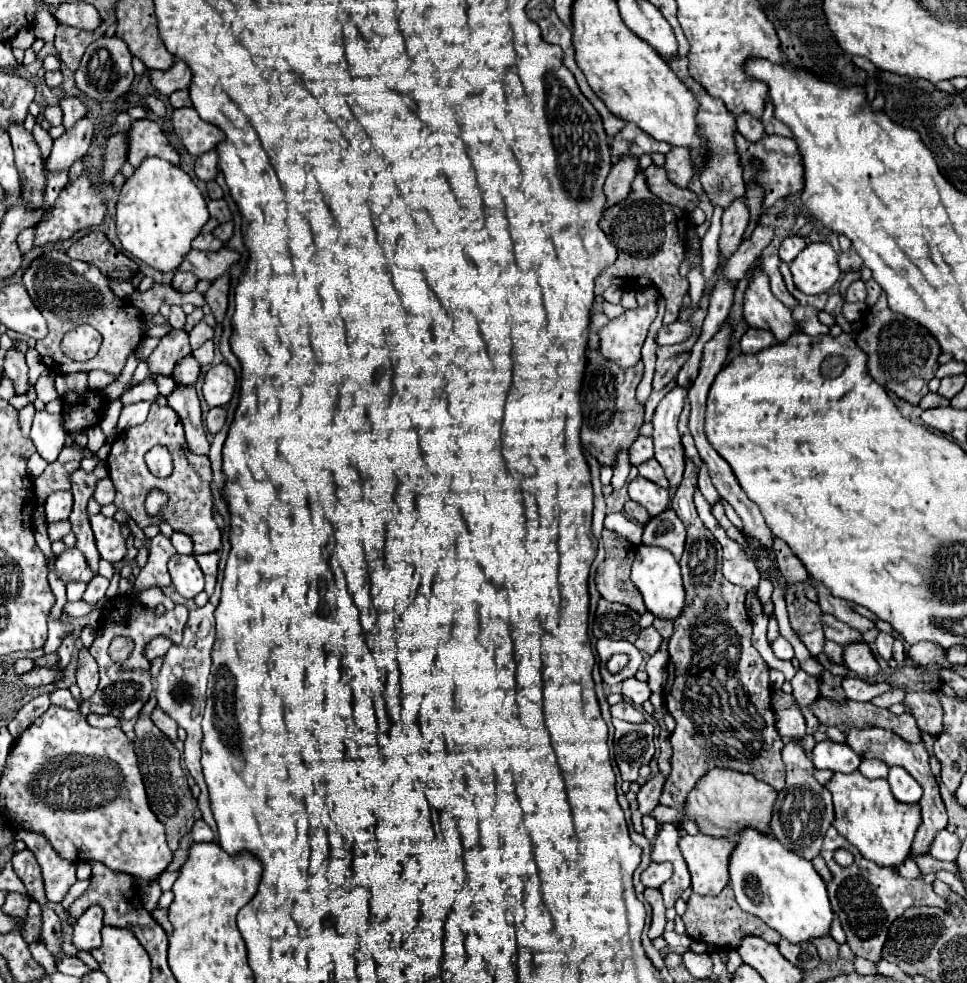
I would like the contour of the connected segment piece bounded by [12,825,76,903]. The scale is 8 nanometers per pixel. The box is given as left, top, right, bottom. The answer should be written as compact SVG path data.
M12 825L12 833L16 839L22 839L26 843L26 847L40 863L48 901L60 903L70 891L70 887L76 883L76 863L62 859L42 833L28 831L20 825Z

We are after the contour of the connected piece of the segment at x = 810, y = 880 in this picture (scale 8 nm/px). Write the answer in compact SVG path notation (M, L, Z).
M746 829L730 863L730 887L734 889L740 909L762 919L792 943L804 943L830 935L834 913L830 909L826 883L804 857L784 849L774 837Z

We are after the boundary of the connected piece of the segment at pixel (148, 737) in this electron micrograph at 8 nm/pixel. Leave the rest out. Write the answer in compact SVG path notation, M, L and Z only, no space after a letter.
M152 691L150 699L144 703L136 725L134 725L134 733L136 733L136 741L134 741L134 751L138 757L138 765L140 765L140 773L146 785L146 793L148 793L148 801L150 801L150 809L154 811L154 815L158 817L158 821L166 827L166 839L168 839L168 847L172 851L178 849L180 839L192 831L194 821L198 821L202 817L200 809L198 809L198 801L192 797L190 787L186 783L186 775L180 767L180 753L174 747L174 743L152 723L150 713L156 707L156 695Z

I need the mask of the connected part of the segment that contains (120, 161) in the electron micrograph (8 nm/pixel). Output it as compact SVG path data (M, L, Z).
M128 131L116 133L108 139L108 147L106 147L106 157L104 157L104 165L102 165L102 177L108 183L126 163L128 157Z

